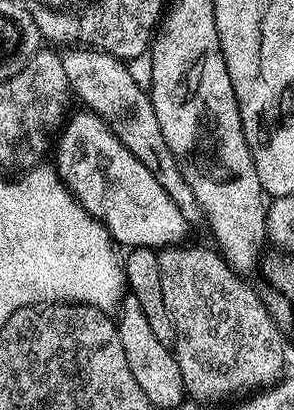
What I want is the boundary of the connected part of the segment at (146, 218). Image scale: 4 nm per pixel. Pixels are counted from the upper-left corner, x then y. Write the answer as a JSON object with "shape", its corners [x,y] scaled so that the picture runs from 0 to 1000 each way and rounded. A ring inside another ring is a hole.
{"shape":[[[276,266],[262,283],[224,298],[187,349],[187,405],[197,427],[218,439],[238,466],[259,476],[272,502],[289,505],[313,524],[354,544],[384,578],[388,595],[425,607],[456,602],[514,602],[558,607],[571,600],[619,595],[646,541],[622,524],[595,490],[575,480],[524,424],[459,383],[442,363],[422,359],[405,334],[337,283],[299,266]]]}

